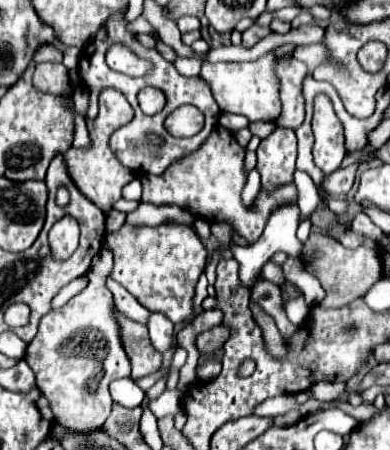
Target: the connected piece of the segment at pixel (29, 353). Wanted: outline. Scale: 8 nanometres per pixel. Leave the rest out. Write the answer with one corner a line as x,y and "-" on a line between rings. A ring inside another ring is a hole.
102,249
86,273
88,287
74,295
64,307
40,319
38,333
24,353
24,361
36,375
38,389
50,403
54,421
72,431
100,429
112,407
108,393
110,381
130,377
130,361
120,345
120,327
112,313
112,293
104,285
110,271
112,253

